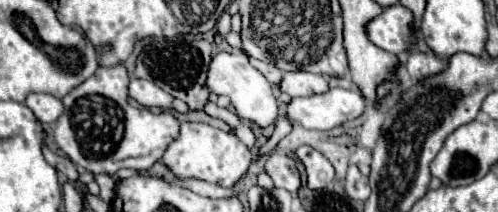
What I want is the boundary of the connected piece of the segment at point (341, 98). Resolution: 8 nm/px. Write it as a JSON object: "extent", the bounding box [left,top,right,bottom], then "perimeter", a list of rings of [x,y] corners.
{"extent":[286,89,364,131],"perimeter":[[[328,89],[320,95],[296,97],[286,105],[286,117],[306,129],[328,131],[364,111],[364,97],[356,89]]]}

